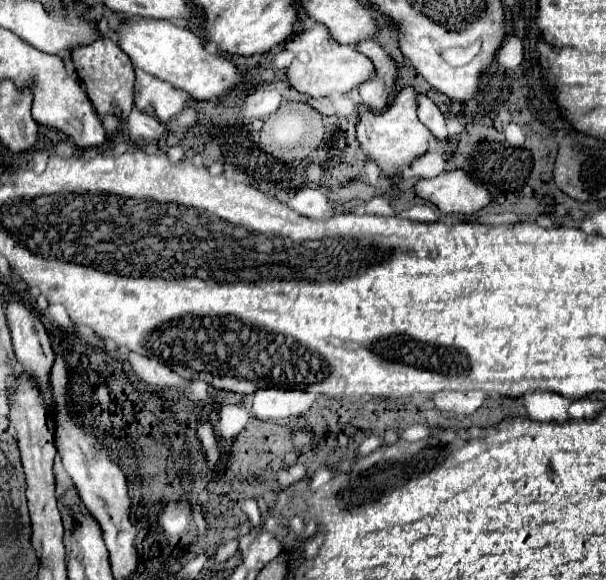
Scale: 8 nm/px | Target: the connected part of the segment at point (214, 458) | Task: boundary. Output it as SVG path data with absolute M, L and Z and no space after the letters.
M199 423L197 435L199 435L201 443L203 443L209 467L215 467L219 463L219 459L221 459L221 449L219 449L219 441L217 441L217 433L215 433L213 425L211 423Z

